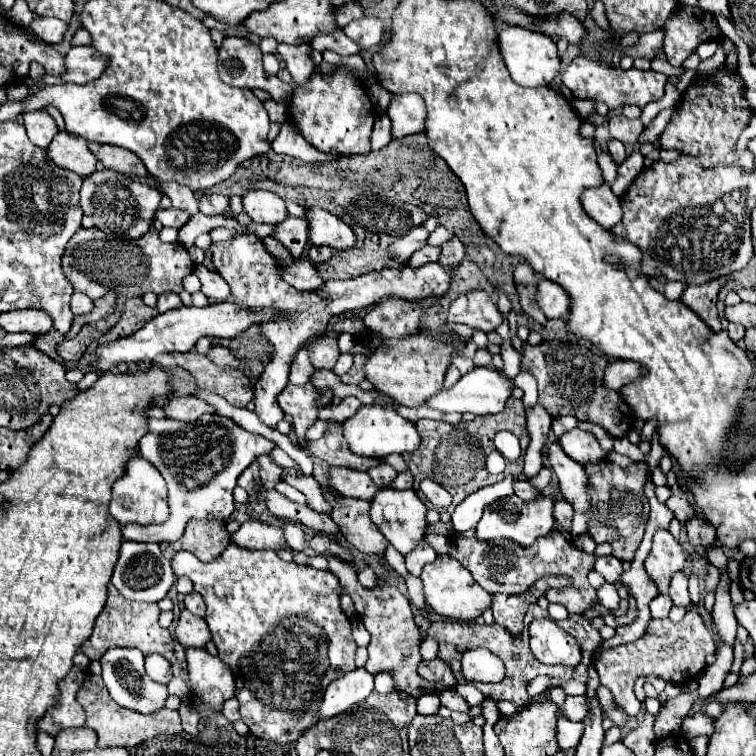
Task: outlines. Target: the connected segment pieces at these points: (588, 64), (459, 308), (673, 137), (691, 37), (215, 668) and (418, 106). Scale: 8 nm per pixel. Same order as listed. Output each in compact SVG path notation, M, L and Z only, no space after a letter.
M575 57L563 73L563 85L569 87L577 99L603 101L609 109L617 109L617 107L623 107L627 103L645 107L649 101L663 97L665 83L667 83L667 75L663 75L663 73L655 73L651 69L639 71L633 67L623 71L619 67L611 67L611 65L607 65L599 59L591 59L591 57Z
M473 289L451 301L447 321L465 323L473 329L481 329L489 333L499 327L503 317L501 311L497 309L497 303L483 289Z
M721 69L721 71L713 73L713 75L699 75L697 79L699 81L683 93L681 113L673 115L667 129L661 133L661 137L659 137L661 147L663 149L681 149L687 155L699 157L703 167L715 167L719 163L737 163L741 167L755 167L753 155L749 151L745 151L743 155L735 155L735 151L733 151L739 135L743 133L743 129L747 127L747 123L751 119L751 107L747 105L747 101L743 97L743 81L741 81L741 77L737 73L729 73L727 69Z
M681 5L681 9L675 11L665 23L663 49L667 61L679 67L697 49L699 43L717 37L721 37L721 29L711 13L705 13L699 7Z
M187 647L185 655L195 703L205 709L219 711L223 707L223 701L235 695L235 677L231 667L199 647Z
M417 93L393 95L387 115L391 119L391 135L393 139L401 139L405 135L413 135L425 131L425 103Z

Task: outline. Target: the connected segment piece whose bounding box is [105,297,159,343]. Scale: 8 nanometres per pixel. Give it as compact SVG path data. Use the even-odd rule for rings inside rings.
M141 297L127 299L119 323L117 323L111 331L107 331L107 335L105 335L107 343L109 343L109 341L115 341L115 339L119 339L119 337L125 337L125 335L135 333L135 331L141 329L149 319L153 319L157 313L159 313L159 311L153 309L153 307L147 307L147 305L141 301Z

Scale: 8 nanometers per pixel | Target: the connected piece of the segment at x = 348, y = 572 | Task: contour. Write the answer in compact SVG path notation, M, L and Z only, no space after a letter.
M327 557L327 559L329 559L329 571L333 571L339 577L341 585L353 597L355 611L359 613L365 629L371 635L371 641L369 641L369 647L367 647L369 649L369 659L367 659L365 669L371 675L377 675L381 671L387 671L387 673L395 675L397 689L407 691L415 699L421 697L423 693L441 693L443 691L441 685L425 681L417 675L417 665L421 663L421 655L419 655L421 635L419 635L419 629L413 621L409 599L397 587L387 585L387 583L383 587L377 585L375 589L365 589L365 587L359 585L357 571L351 565L347 565L341 559L331 559L331 557Z

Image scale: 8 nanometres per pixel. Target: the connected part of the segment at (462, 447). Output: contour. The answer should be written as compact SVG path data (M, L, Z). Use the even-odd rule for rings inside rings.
M511 397L501 413L475 417L469 423L461 421L457 425L451 425L451 423L445 423L445 421L419 419L417 421L417 431L421 435L421 445L419 445L417 451L403 455L409 471L415 477L413 489L419 493L419 483L425 477L431 479L431 481L437 481L439 485L443 485L453 495L453 503L449 507L449 513L453 513L455 507L467 495L475 493L477 489L481 489L485 485L491 485L491 483L499 481L499 475L485 475L487 473L487 467L485 467L485 441L493 441L495 433L499 433L503 429L515 433L521 441L521 449L523 451L527 449L529 433L527 433L527 423L525 423L525 409L523 409L519 399ZM461 485L463 485L463 495L461 495Z

